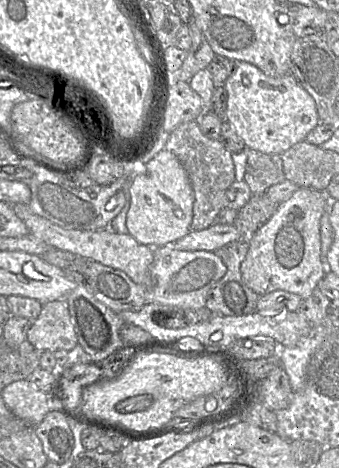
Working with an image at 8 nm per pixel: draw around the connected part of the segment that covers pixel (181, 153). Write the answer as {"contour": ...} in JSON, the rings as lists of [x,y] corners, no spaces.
{"contour":[[[198,120],[180,124],[168,136],[166,150],[172,152],[185,169],[193,192],[193,217],[190,231],[199,231],[210,227],[217,214],[223,209],[223,197],[235,180],[235,167],[232,153],[218,139],[205,136]]]}

